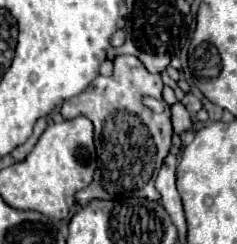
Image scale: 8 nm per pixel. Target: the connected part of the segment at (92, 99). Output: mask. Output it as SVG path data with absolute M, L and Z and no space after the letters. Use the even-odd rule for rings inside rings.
M118 56L114 58L112 76L94 78L82 94L62 104L60 112L64 118L86 116L94 122L94 140L96 140L100 166L94 174L92 184L76 194L76 202L80 206L88 204L88 200L94 200L94 198L114 200L120 196L160 200L160 194L154 188L154 178L156 178L156 166L162 166L164 158L170 152L170 140L172 140L170 106L166 106L162 114L154 114L150 108L146 108L140 102L140 98L148 94L148 96L154 96L156 100L162 100L162 88L164 84L160 74L150 74L136 56ZM114 124L144 124L148 128L148 134L152 136L152 144L144 144L144 148L118 148L118 128L114 136Z

